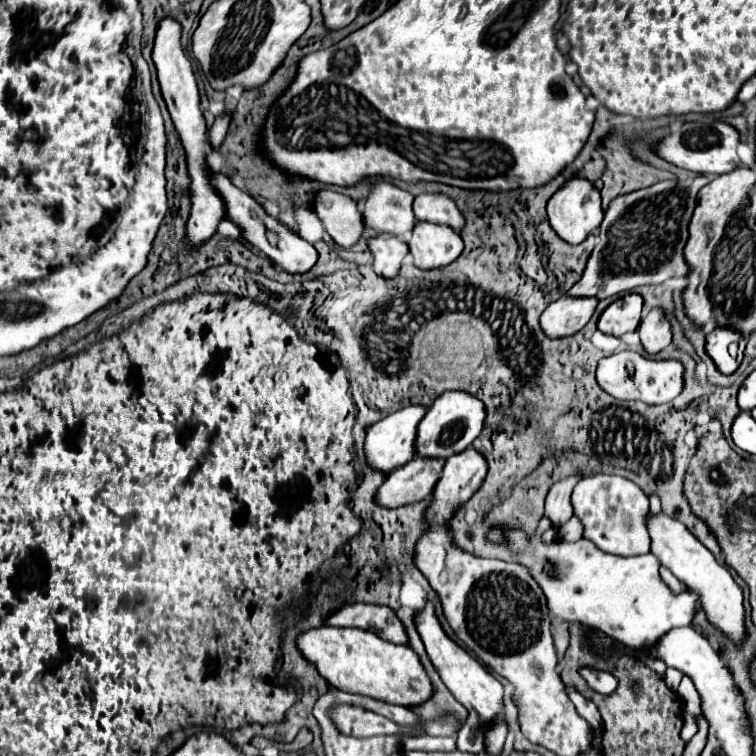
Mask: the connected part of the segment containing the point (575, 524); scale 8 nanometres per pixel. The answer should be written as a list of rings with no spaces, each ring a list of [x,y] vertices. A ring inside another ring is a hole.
[[[571,516],[565,524],[563,524],[563,528],[559,528],[559,534],[557,534],[557,538],[561,540],[569,540],[569,542],[575,542],[575,540],[579,540],[583,536],[583,524],[579,522],[579,518],[575,518],[575,516]]]

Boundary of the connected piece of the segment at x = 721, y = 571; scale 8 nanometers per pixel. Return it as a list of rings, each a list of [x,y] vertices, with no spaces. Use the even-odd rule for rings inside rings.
[[[665,512],[647,514],[647,528],[651,536],[651,552],[659,558],[663,566],[667,566],[679,580],[683,580],[691,590],[701,596],[701,606],[707,612],[707,620],[727,634],[733,642],[741,642],[745,638],[743,624],[743,592],[733,582],[729,570],[721,566],[715,556],[687,530],[687,526]]]

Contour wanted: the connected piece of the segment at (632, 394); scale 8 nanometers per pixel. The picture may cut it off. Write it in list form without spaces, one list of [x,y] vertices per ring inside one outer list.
[[[619,352],[603,358],[597,366],[599,386],[619,400],[641,400],[645,404],[665,404],[683,392],[685,366],[679,360],[649,360],[639,352]]]

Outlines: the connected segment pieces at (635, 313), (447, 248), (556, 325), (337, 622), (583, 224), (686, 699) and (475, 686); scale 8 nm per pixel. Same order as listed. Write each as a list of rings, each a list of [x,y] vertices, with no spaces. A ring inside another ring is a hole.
[[[629,292],[625,296],[619,296],[601,314],[599,330],[611,336],[619,336],[619,338],[627,332],[637,330],[639,320],[641,320],[641,308],[643,308],[643,298],[639,294]]]
[[[417,222],[409,240],[409,250],[417,268],[431,270],[451,264],[461,254],[463,242],[459,234],[449,226]]]
[[[561,296],[559,300],[551,302],[539,318],[541,330],[549,338],[565,338],[579,332],[589,318],[593,316],[597,306],[595,298],[571,298]]]
[[[353,602],[353,604],[341,604],[331,616],[327,616],[325,624],[329,626],[351,626],[351,628],[361,628],[361,630],[371,630],[379,634],[379,638],[395,644],[407,644],[407,632],[395,612],[387,606],[377,606],[377,604],[363,604],[363,602]]]
[[[571,178],[569,182],[565,182],[549,200],[547,204],[547,214],[549,214],[549,222],[551,228],[569,244],[579,244],[587,238],[587,234],[591,234],[591,230],[599,228],[601,220],[603,220],[603,210],[601,210],[601,194],[599,190],[593,186],[593,182],[585,180],[585,178]]]
[[[683,675],[681,684],[677,688],[677,694],[683,702],[683,720],[685,720],[685,726],[681,730],[681,738],[685,742],[689,742],[693,738],[693,734],[697,734],[697,716],[701,716],[701,698],[699,698],[699,692],[695,690],[695,684],[693,680],[687,675]]]
[[[429,600],[415,614],[413,622],[425,644],[429,660],[437,668],[443,684],[469,710],[469,716],[457,734],[457,750],[471,752],[471,754],[483,754],[483,732],[481,730],[483,730],[483,724],[489,724],[493,718],[497,718],[503,712],[503,684],[497,678],[493,678],[477,658],[473,658],[467,650],[463,650],[457,642],[453,642],[445,634],[445,630],[441,628],[441,622],[435,616],[435,606]]]

